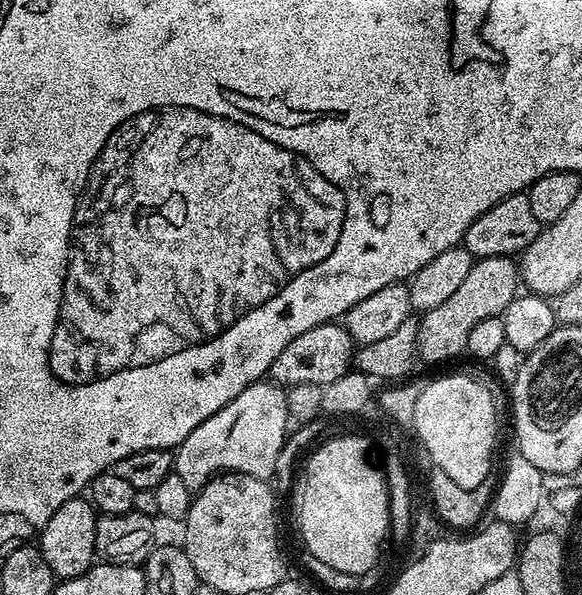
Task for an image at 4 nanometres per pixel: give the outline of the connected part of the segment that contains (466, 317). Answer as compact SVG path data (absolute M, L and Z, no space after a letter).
M513 257L477 259L468 280L440 308L425 311L418 318L418 358L426 362L450 362L465 351L468 335L480 320L501 316L520 293L520 266Z

